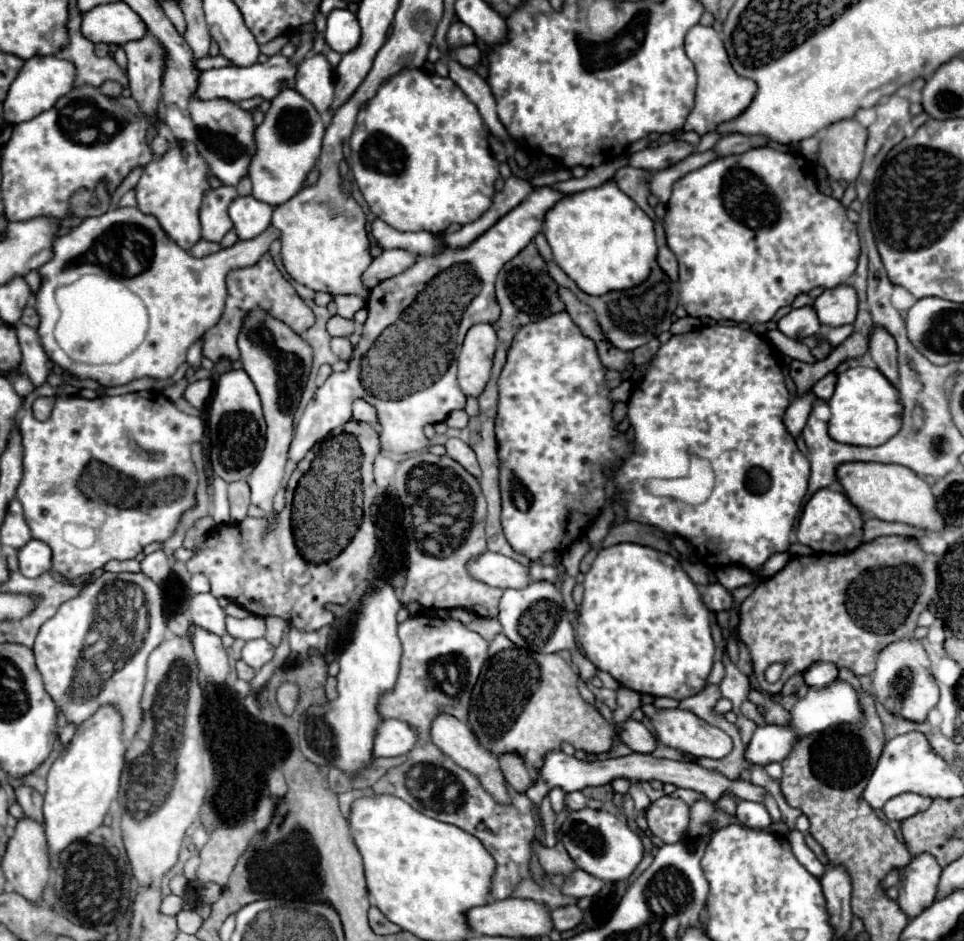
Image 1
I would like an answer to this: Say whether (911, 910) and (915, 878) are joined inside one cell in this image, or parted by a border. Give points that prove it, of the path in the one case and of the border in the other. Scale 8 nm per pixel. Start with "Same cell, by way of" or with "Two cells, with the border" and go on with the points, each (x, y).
Same cell, by way of (917, 894)

